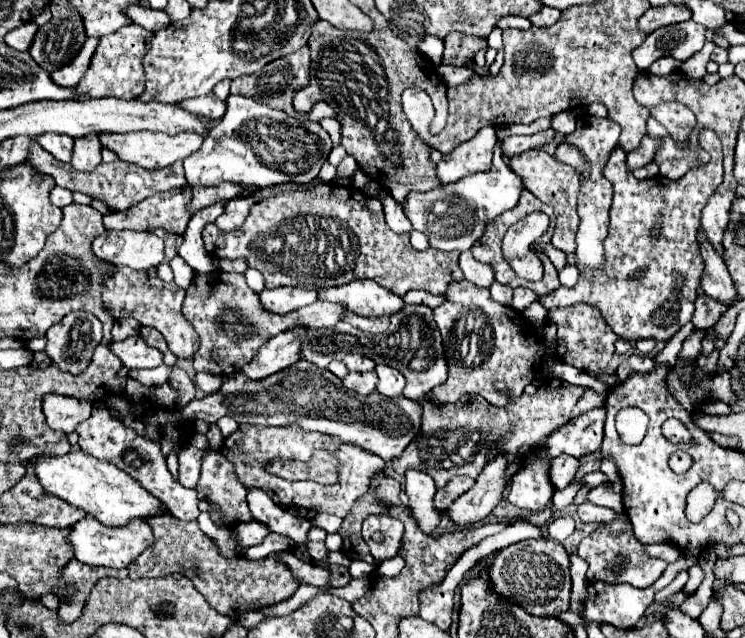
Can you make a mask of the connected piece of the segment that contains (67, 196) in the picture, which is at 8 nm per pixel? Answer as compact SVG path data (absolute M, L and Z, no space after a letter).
M56 186L56 188L50 192L50 200L52 200L52 204L54 204L54 206L64 208L64 206L72 204L72 192L70 192L70 190L66 190L66 188Z

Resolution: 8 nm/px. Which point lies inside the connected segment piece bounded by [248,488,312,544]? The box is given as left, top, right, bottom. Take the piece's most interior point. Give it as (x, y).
(261, 506)

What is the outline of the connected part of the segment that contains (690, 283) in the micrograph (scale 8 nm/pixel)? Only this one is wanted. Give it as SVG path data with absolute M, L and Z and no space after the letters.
M702 130L698 140L710 154L710 162L690 170L680 180L638 180L624 164L624 150L618 146L612 152L604 168L604 176L614 184L610 228L604 240L606 268L582 274L574 288L560 286L552 294L540 298L544 308L552 310L574 302L592 304L602 312L608 326L630 342L638 338L668 340L692 320L694 300L704 272L698 244L700 216L704 204L722 182L722 148L718 136L712 130Z

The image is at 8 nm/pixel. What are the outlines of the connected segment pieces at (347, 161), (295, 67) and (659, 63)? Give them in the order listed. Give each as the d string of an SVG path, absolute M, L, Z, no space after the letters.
M346 156L346 158L340 162L340 166L338 166L338 176L348 176L348 178L352 178L354 170L356 170L356 158L354 158L354 156Z
M302 46L298 52L278 58L272 64L266 64L260 72L254 72L252 76L242 76L242 78L232 80L230 92L248 96L260 104L268 104L270 108L276 108L276 110L282 110L282 112L294 116L296 112L292 108L292 98L298 90L306 88L308 84L310 84L310 48Z
M664 56L664 58L656 60L656 62L652 62L652 66L648 68L648 72L650 74L656 74L656 76L668 76L670 72L680 70L680 68L682 68L682 62L680 60L672 60L670 56Z

